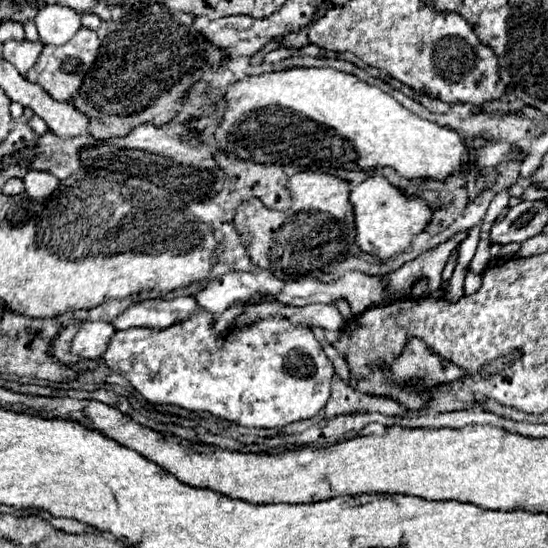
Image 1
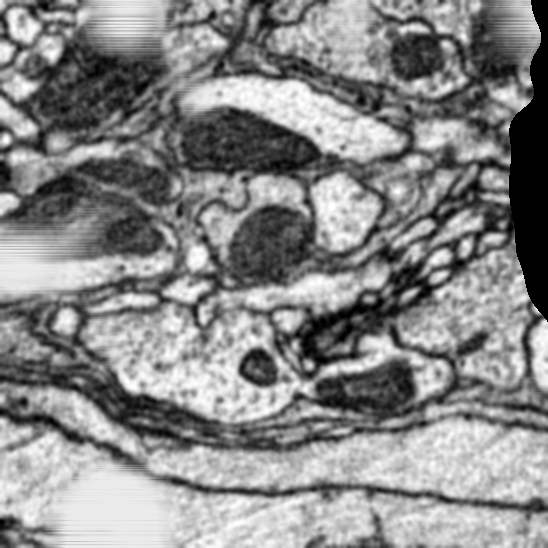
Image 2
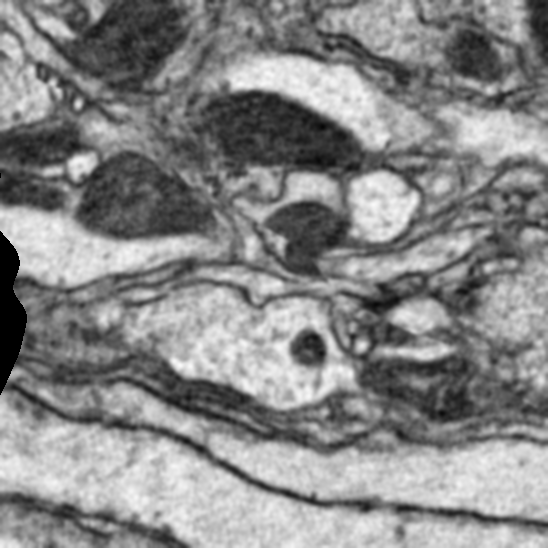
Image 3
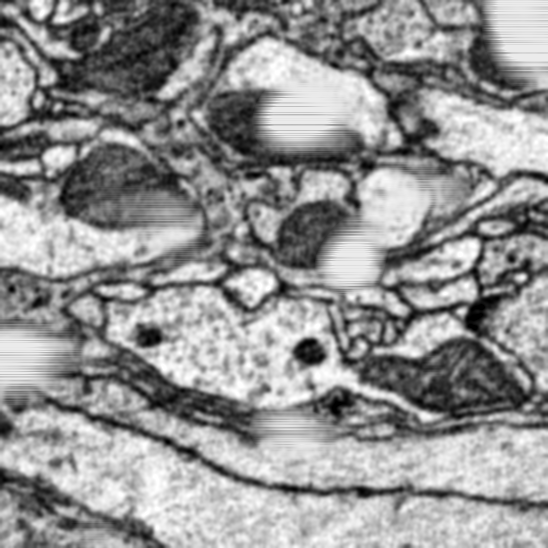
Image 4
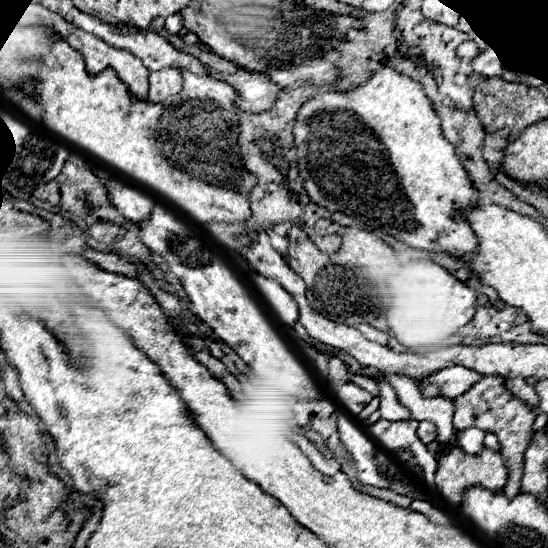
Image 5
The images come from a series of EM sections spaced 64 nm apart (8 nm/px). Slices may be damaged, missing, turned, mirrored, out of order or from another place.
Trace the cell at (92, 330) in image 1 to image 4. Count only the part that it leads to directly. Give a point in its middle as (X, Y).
(88, 309)

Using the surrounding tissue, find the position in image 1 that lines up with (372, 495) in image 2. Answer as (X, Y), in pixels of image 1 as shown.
(401, 502)

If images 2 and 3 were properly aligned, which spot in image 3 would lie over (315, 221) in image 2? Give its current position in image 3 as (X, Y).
(354, 217)

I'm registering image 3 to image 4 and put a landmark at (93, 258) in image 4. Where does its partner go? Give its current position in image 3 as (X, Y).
(107, 265)

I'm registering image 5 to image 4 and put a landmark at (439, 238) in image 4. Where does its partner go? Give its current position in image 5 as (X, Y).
(454, 358)

